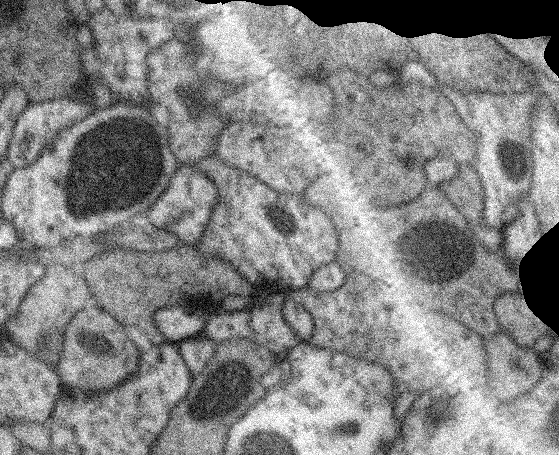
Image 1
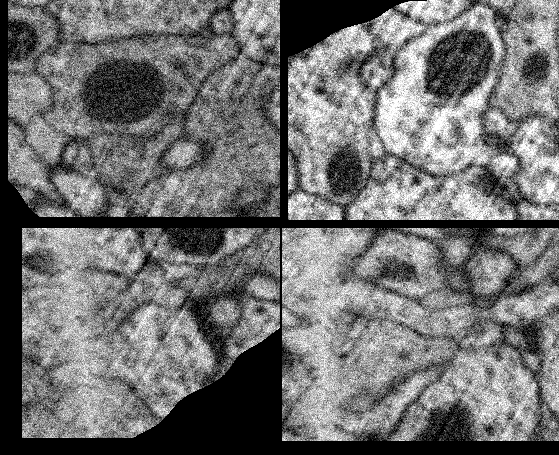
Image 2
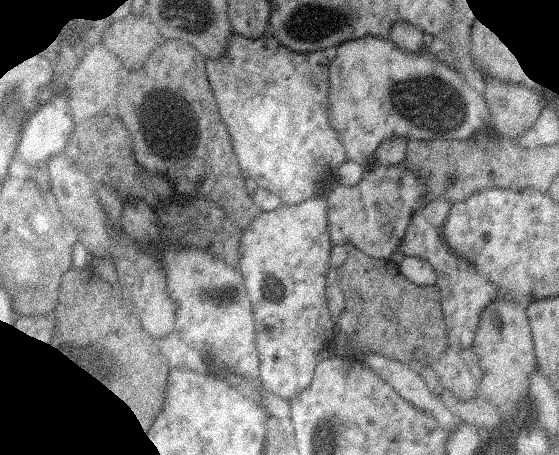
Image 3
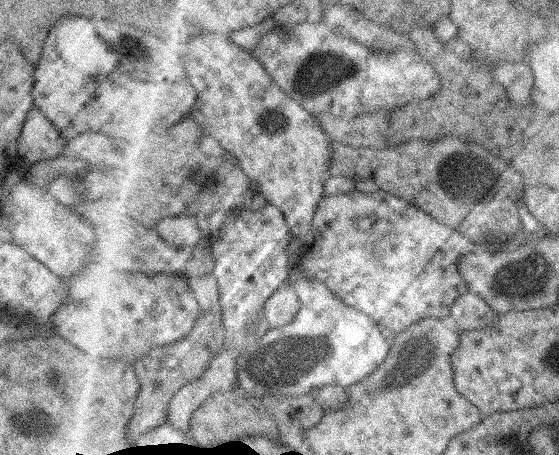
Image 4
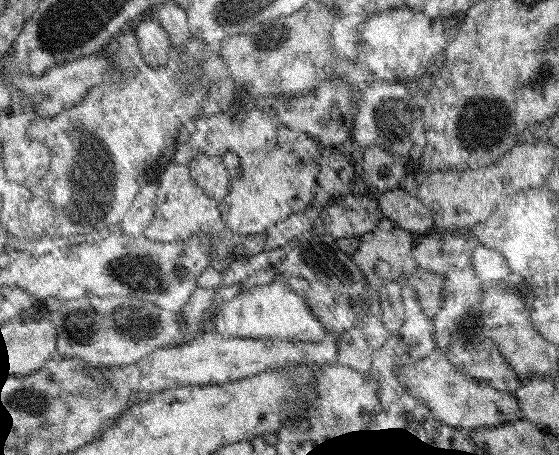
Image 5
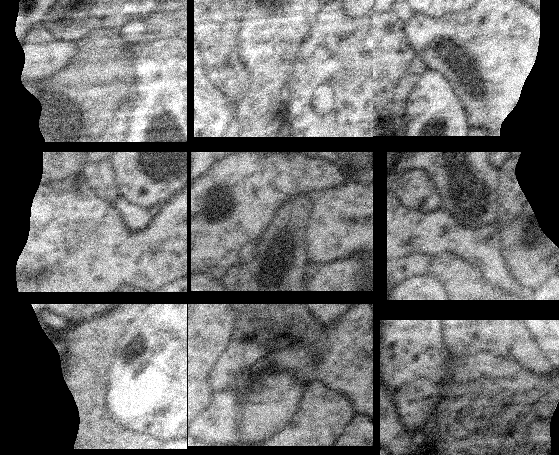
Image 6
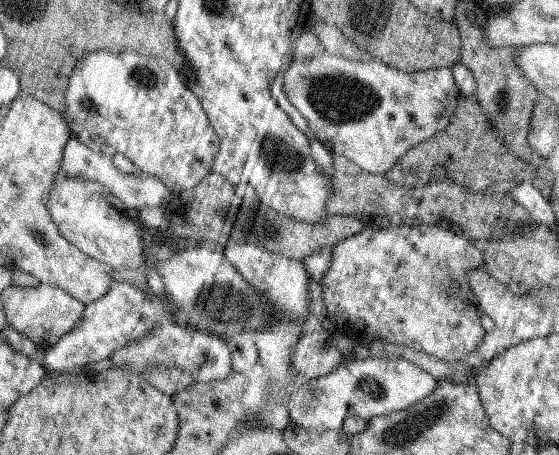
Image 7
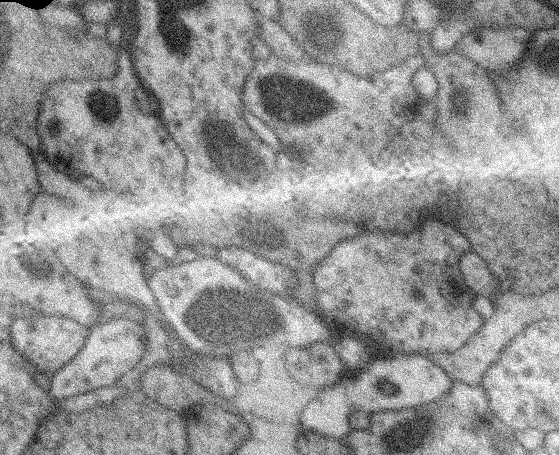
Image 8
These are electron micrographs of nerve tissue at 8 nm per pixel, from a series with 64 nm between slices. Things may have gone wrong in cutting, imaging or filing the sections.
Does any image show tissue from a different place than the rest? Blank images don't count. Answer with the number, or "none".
5

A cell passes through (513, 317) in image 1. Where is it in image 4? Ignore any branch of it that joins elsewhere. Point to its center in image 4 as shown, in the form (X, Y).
(555, 210)

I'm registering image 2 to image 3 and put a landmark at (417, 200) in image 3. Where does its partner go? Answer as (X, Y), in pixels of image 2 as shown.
(546, 108)

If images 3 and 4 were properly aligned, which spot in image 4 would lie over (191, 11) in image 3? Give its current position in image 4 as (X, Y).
(521, 280)

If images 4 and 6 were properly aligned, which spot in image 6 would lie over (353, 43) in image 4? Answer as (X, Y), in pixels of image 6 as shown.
(141, 123)

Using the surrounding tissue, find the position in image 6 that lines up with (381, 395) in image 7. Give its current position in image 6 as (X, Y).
(442, 116)

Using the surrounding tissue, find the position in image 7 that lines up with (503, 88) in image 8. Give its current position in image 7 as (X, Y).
(542, 98)

